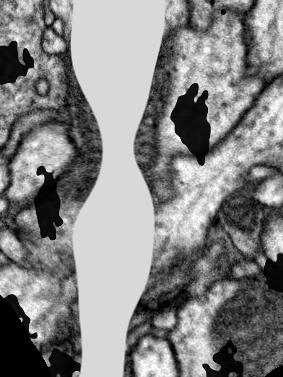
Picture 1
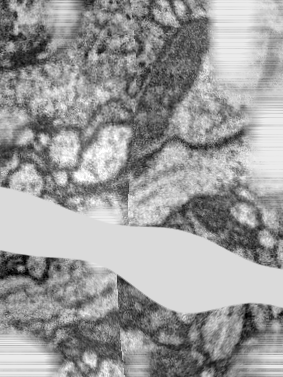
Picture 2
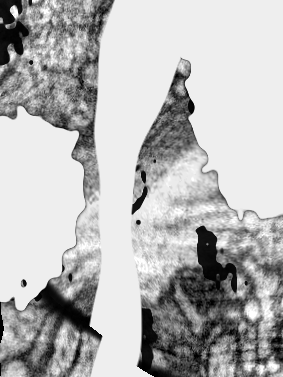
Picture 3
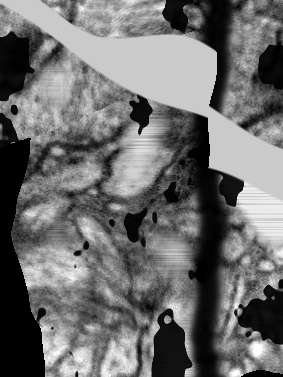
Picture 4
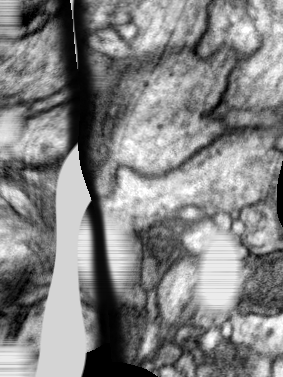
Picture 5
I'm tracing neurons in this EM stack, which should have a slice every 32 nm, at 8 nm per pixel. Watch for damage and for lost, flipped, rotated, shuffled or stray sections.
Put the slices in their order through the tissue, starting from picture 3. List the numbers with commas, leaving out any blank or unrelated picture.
3, 2, 1, 5, 4

